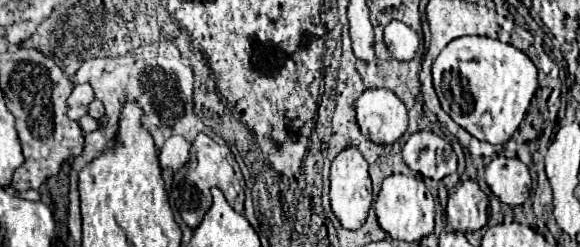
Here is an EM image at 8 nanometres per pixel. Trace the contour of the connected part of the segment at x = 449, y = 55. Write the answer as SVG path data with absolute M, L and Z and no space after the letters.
M488 36L452 40L432 64L433 85L444 112L478 140L506 144L518 130L532 96L538 90L538 70L512 44Z

